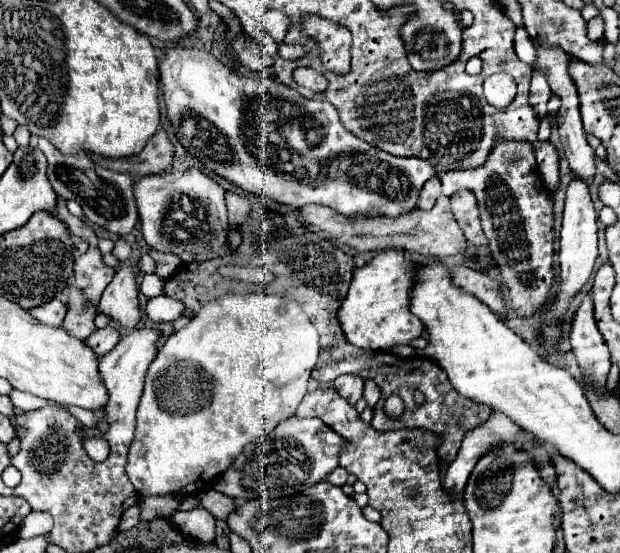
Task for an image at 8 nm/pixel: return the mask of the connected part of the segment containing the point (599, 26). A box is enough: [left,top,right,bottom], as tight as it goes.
[588,16,604,40]

